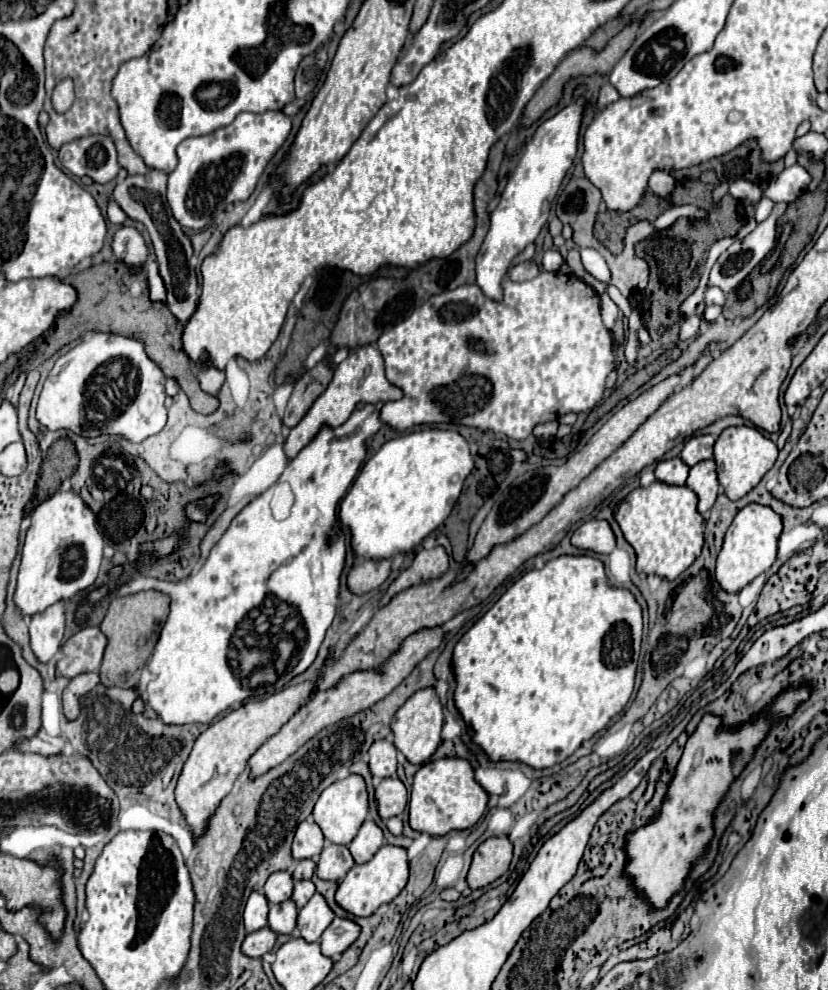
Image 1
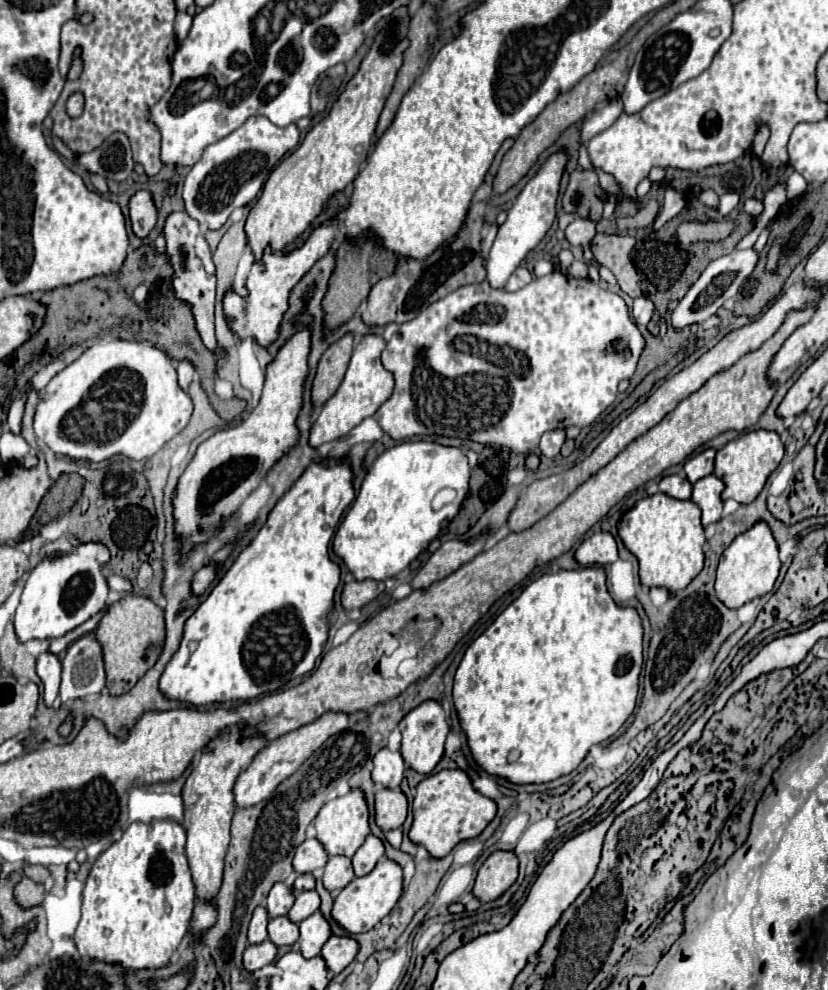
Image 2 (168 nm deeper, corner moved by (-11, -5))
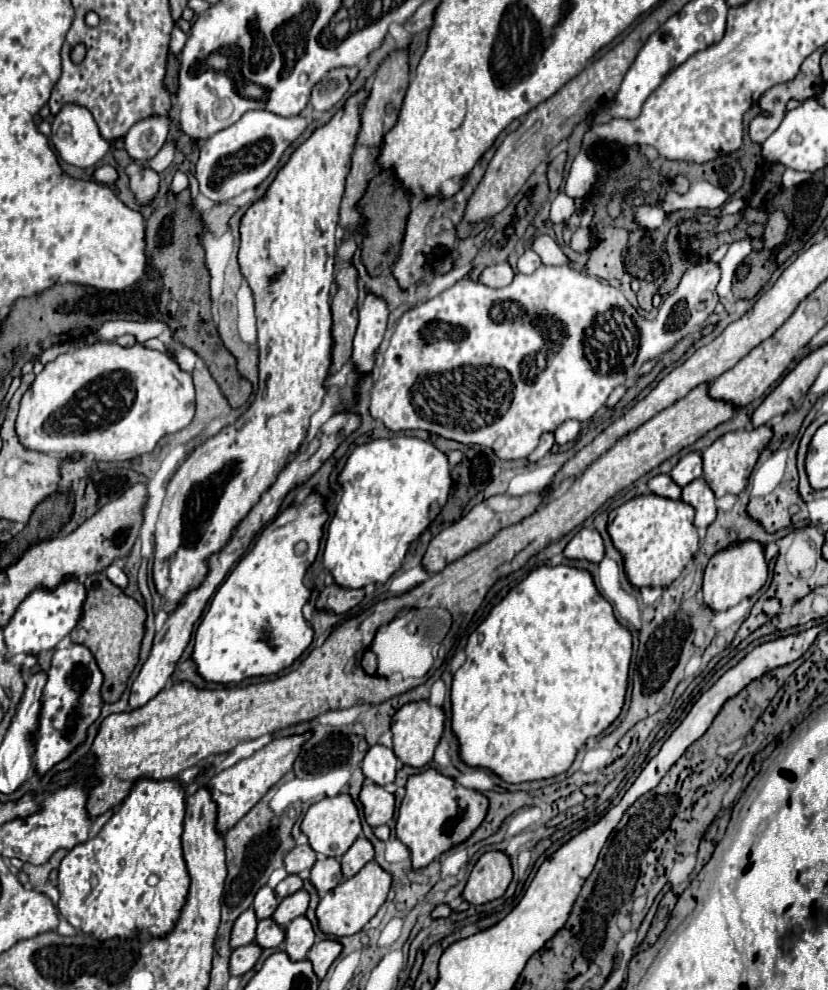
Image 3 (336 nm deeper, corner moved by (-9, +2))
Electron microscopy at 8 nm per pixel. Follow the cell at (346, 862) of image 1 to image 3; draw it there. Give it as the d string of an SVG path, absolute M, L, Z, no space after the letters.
M319 857L311 869L311 883L323 895L343 881L341 863L335 857Z

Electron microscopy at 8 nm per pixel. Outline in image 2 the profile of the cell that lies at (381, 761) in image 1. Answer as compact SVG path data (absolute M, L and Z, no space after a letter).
M383 748L373 756L371 778L375 784L395 790L399 788L403 774L405 774L405 764L401 752L391 752L389 748Z

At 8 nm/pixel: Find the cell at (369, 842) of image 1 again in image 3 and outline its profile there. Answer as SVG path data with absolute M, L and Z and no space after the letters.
M359 835L357 841L349 847L349 851L341 857L341 867L343 867L343 877L353 877L365 863L373 861L373 845L367 837Z

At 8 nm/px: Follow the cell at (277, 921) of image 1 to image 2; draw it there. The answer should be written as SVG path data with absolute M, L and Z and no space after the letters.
M281 916L281 918L273 918L267 926L267 932L269 932L269 940L275 944L275 946L291 946L297 942L299 938L299 928L287 918L287 916Z

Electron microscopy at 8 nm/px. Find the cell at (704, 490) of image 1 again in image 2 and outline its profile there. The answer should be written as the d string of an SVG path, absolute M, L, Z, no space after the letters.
M709 474L709 476L705 476L705 478L701 478L693 484L691 500L701 508L701 512L703 512L701 524L705 528L721 518L723 502L721 502L719 496L721 496L723 488L725 488L723 482L715 474Z

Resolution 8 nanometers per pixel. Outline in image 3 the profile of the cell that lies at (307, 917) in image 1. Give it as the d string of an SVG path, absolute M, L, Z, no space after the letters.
M301 915L297 919L293 919L287 925L287 935L285 935L285 951L293 961L301 961L307 957L309 949L315 943L315 931L311 921Z

